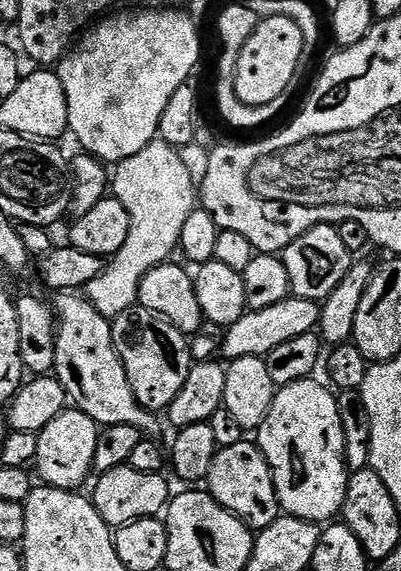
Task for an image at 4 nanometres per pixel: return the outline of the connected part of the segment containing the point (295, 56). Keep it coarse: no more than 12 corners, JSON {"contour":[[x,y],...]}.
{"contour":[[291,18],[258,19],[239,54],[234,97],[280,101],[306,55]]}

